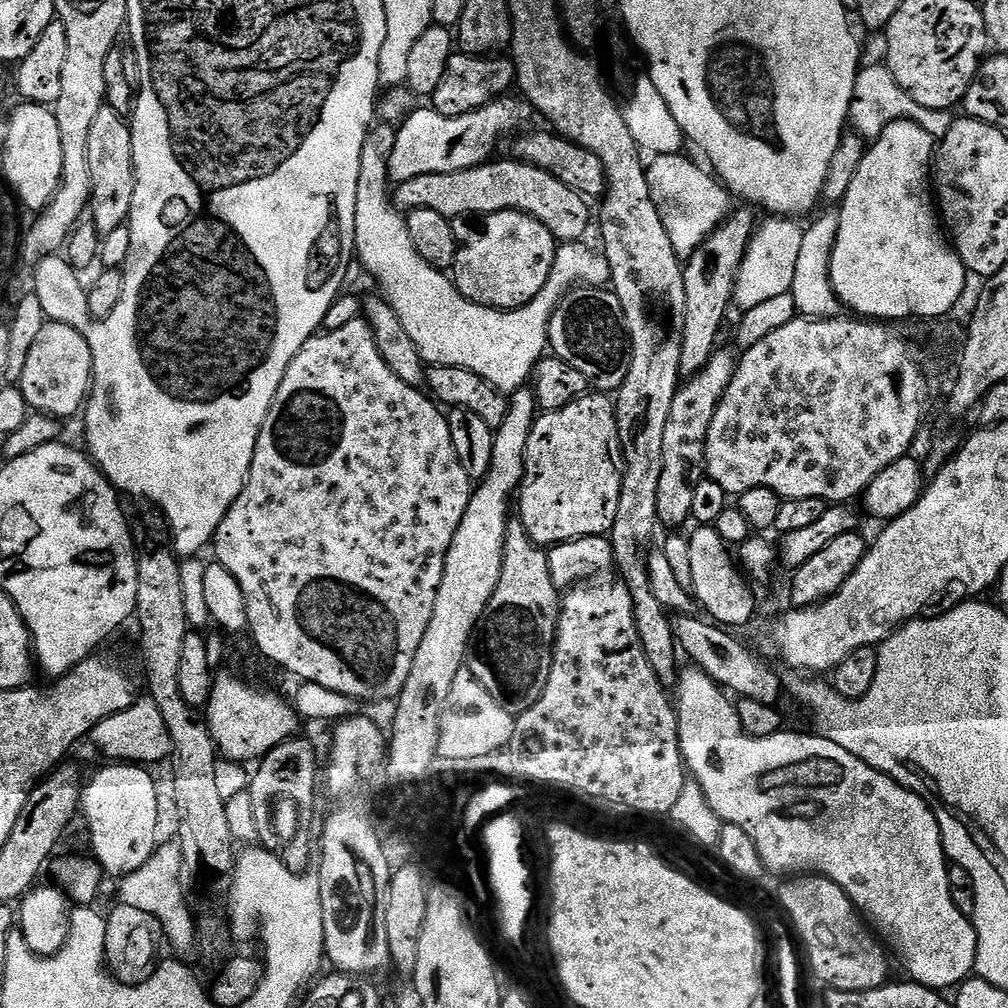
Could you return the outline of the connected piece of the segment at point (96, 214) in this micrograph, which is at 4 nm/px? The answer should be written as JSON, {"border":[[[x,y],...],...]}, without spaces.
{"border":[[[107,104],[98,112],[93,125],[90,126],[87,154],[92,190],[88,207],[90,220],[99,230],[101,237],[104,237],[118,226],[127,223],[136,185],[136,176],[133,174],[132,129],[125,117]]]}

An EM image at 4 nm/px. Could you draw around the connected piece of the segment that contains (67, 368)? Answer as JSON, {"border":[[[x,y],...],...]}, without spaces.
{"border":[[[48,320],[38,333],[34,346],[30,346],[30,355],[26,358],[26,367],[22,370],[19,387],[26,398],[32,412],[44,412],[48,416],[65,418],[72,416],[85,407],[90,396],[90,389],[94,383],[92,375],[92,355],[89,343],[82,334],[74,330],[73,326],[64,325],[62,322]]]}

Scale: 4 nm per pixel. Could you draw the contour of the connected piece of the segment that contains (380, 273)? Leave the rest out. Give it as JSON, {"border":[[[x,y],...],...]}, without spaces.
{"border":[[[379,155],[371,159],[366,166],[360,166],[358,198],[354,202],[354,230],[356,231],[355,259],[358,264],[360,260],[361,266],[380,283],[379,291],[386,297],[394,314],[402,318],[402,326],[406,326],[406,334],[414,338],[414,346],[418,346],[425,365],[441,364],[465,368],[478,374],[478,378],[486,378],[490,386],[505,394],[521,391],[531,381],[536,363],[543,360],[549,351],[548,327],[554,310],[560,304],[560,299],[577,286],[602,288],[612,279],[608,259],[597,249],[595,252],[594,249],[587,248],[587,243],[584,242],[564,242],[557,247],[554,266],[550,270],[546,286],[542,286],[542,290],[538,290],[536,297],[526,306],[501,310],[470,302],[441,269],[431,268],[418,254],[418,250],[414,250],[414,242],[410,242],[407,219],[397,211],[390,199],[388,170],[385,161]]]}

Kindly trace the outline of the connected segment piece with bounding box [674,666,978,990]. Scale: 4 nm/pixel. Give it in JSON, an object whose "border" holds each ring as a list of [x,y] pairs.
{"border":[[[688,666],[688,669],[679,673],[674,685],[674,707],[678,720],[678,734],[680,735],[680,749],[684,755],[685,769],[690,773],[691,779],[699,784],[706,794],[706,802],[718,814],[718,818],[724,824],[733,824],[744,830],[754,842],[761,862],[769,873],[781,872],[784,878],[799,878],[805,874],[814,876],[825,876],[827,880],[833,880],[838,886],[842,886],[845,894],[852,899],[852,905],[857,912],[864,917],[865,921],[878,933],[879,939],[893,953],[900,955],[900,960],[904,963],[904,968],[909,972],[911,979],[915,983],[945,990],[944,988],[955,989],[973,975],[976,966],[976,951],[978,942],[976,941],[976,926],[969,917],[963,916],[954,906],[954,898],[950,894],[950,882],[948,881],[948,870],[950,861],[944,854],[944,843],[940,827],[936,821],[936,815],[932,812],[932,807],[927,804],[918,794],[903,788],[898,781],[890,779],[886,774],[874,770],[860,758],[850,754],[850,750],[842,750],[834,742],[830,742],[825,736],[809,734],[803,736],[800,732],[787,732],[781,730],[772,736],[750,736],[747,730],[738,722],[735,703],[730,699],[729,693],[725,692],[720,685],[715,684],[701,668]]]}

